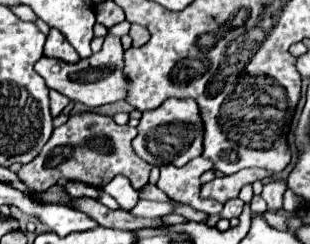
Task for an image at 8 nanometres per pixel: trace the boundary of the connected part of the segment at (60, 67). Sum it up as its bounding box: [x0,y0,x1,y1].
[34,34,126,108]

